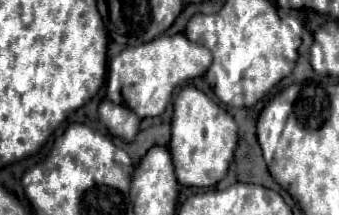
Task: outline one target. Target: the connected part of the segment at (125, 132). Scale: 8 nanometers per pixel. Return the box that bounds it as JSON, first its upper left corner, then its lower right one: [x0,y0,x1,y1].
[99,100,141,142]

